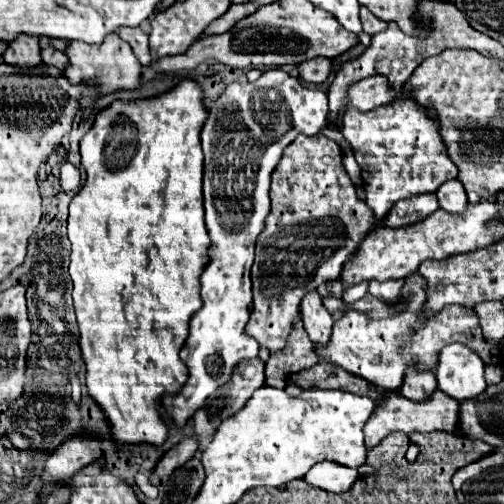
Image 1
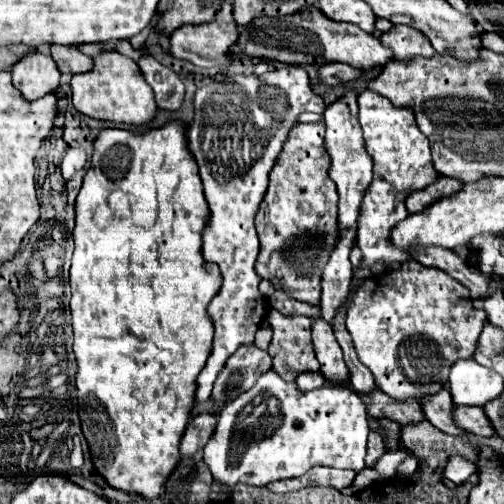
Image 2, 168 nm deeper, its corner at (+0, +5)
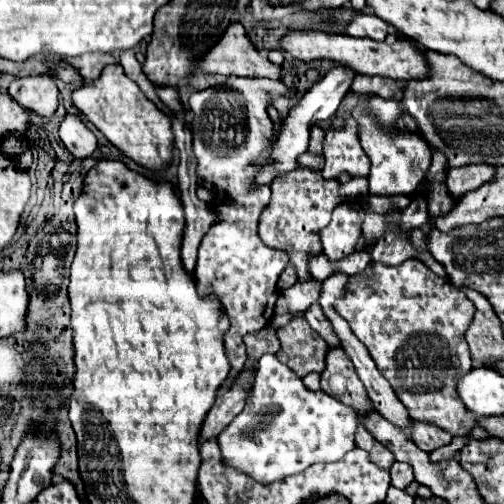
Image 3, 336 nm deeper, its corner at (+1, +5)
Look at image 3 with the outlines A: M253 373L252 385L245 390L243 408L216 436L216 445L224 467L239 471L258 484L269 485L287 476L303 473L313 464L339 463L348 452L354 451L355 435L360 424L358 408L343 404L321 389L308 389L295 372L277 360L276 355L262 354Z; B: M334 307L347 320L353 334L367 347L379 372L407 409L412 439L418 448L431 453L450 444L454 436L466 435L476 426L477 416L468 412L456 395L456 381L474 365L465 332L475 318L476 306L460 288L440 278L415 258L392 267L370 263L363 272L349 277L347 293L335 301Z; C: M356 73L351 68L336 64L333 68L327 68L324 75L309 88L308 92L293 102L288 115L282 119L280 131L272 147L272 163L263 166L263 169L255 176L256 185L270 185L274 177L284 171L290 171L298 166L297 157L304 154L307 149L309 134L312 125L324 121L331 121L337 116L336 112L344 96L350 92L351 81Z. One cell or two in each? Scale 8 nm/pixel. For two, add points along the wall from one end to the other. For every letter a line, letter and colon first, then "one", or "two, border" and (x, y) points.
A: one
B: two, border (410, 419), (429, 421), (442, 429), (446, 429), (453, 436)
C: one

